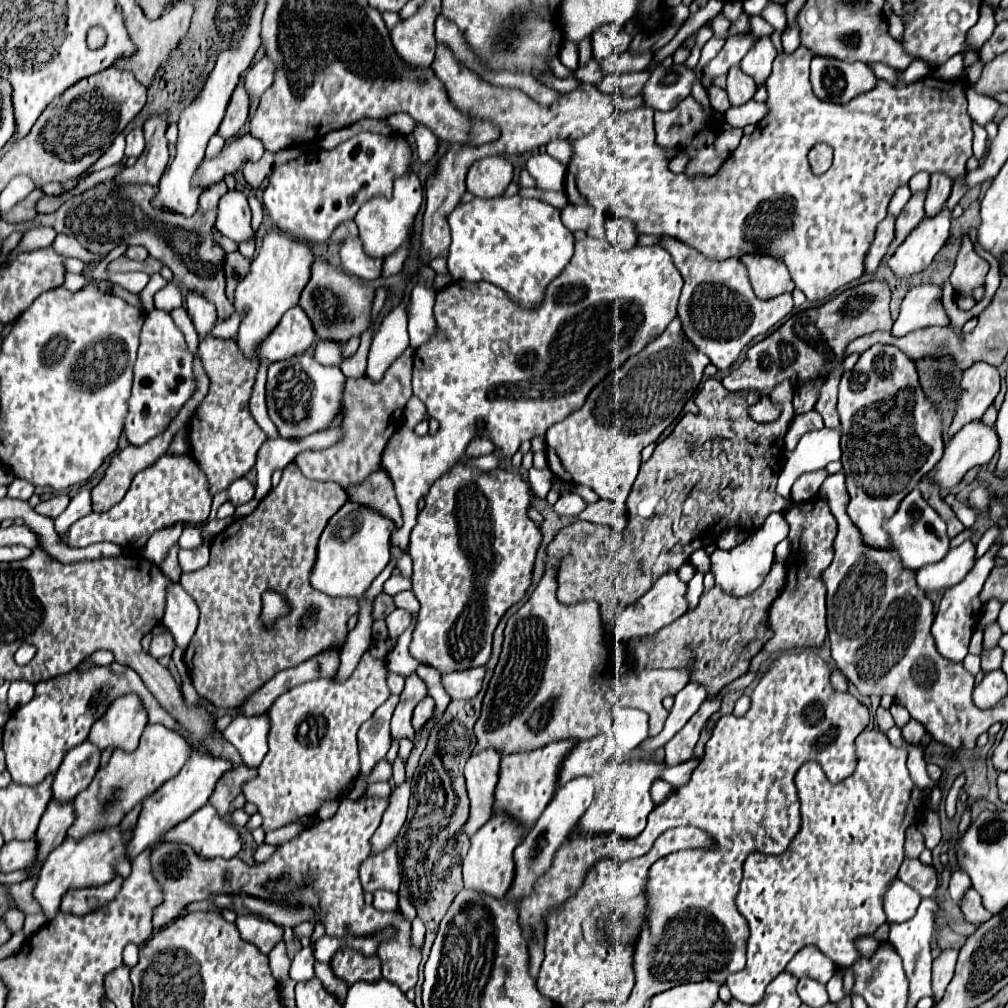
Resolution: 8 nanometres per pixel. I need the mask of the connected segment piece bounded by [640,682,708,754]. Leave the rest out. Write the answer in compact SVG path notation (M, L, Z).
M688 682L678 694L676 694L676 702L674 702L674 708L672 712L668 714L668 720L666 720L666 726L664 730L656 736L656 738L648 738L646 742L642 742L642 750L652 754L656 748L664 746L668 740L672 740L672 736L682 730L682 726L690 720L690 716L700 708L700 704L708 698L706 694L706 688L698 682Z

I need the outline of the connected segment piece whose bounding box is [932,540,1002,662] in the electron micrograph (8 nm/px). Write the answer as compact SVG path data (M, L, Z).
M996 540L990 550L980 558L976 560L974 568L966 574L966 578L962 582L958 582L956 586L948 588L942 596L942 602L940 602L940 608L938 608L938 614L936 614L936 620L934 620L934 626L932 626L932 636L936 640L936 648L938 652L952 660L952 662L962 662L964 656L968 654L968 642L970 642L970 636L972 636L972 630L976 626L976 620L980 616L980 610L982 610L982 602L980 602L980 592L982 592L982 586L988 578L988 574L992 572L994 568L994 558L1000 550L1002 542Z

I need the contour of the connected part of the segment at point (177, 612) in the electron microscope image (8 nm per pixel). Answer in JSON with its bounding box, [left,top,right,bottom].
[162,583,198,650]

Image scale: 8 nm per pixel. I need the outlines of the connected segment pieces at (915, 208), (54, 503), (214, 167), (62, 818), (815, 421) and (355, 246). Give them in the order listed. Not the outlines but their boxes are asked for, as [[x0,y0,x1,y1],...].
[[886,192,926,260],[34,494,70,518],[192,134,264,190],[28,800,74,870],[784,410,824,452],[340,238,382,280]]

